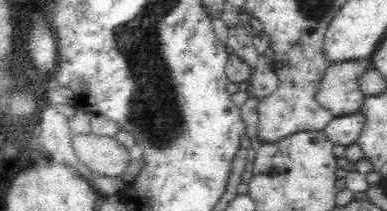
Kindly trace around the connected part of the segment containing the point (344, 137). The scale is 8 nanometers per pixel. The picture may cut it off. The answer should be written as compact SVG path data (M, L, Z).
M360 111L350 115L333 117L325 126L323 126L323 134L333 143L347 146L358 140L365 117Z

